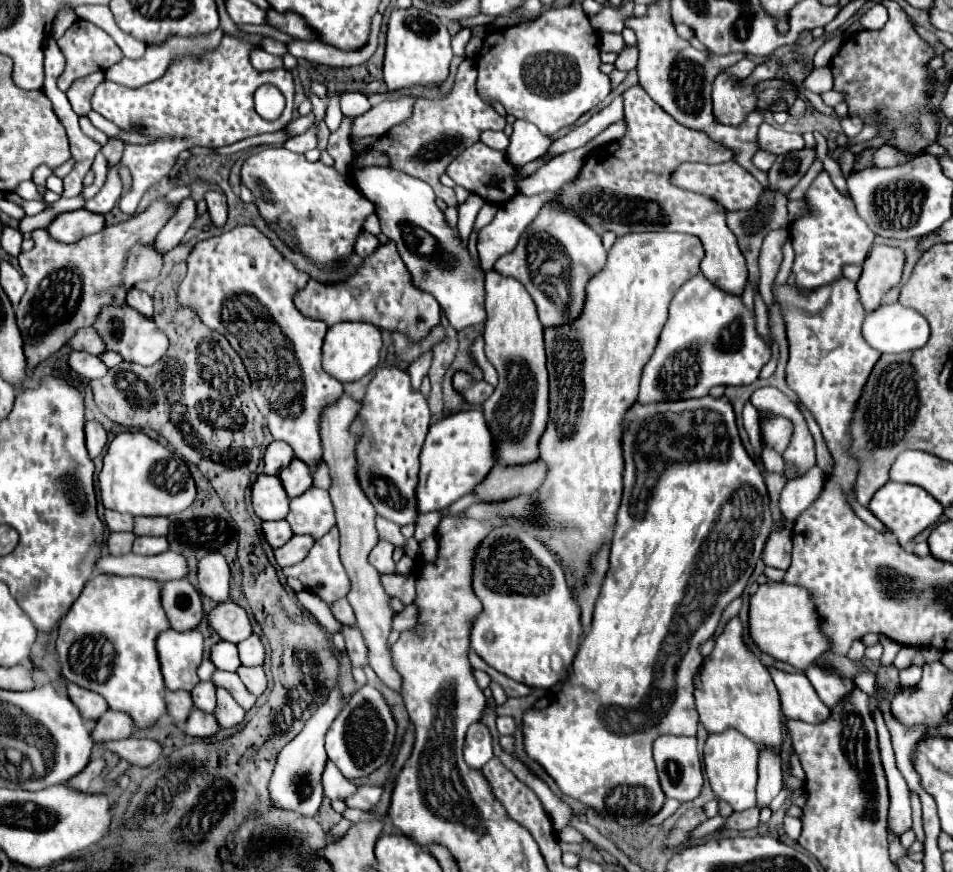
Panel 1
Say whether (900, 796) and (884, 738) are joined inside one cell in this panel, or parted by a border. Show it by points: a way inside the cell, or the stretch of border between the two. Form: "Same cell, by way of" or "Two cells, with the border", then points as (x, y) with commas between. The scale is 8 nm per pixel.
Same cell, by way of (899, 793)

